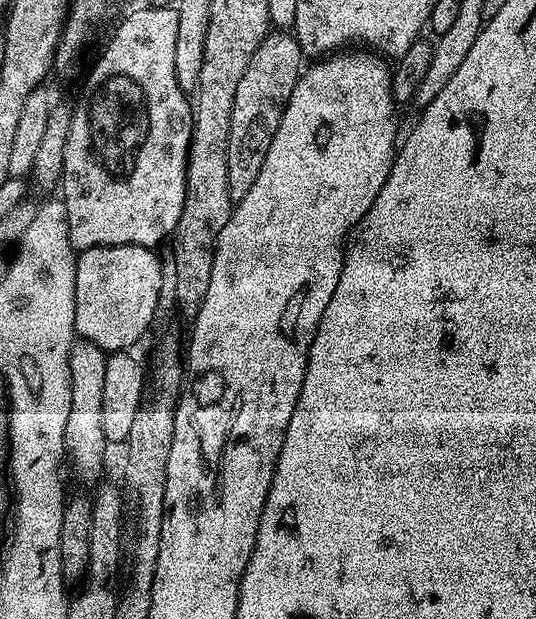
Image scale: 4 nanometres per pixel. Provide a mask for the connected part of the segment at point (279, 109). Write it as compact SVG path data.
M270 31L262 44L254 51L254 56L250 57L250 64L247 65L241 81L238 81L237 92L234 95L234 107L231 110L230 145L227 153L227 176L230 183L232 170L229 167L232 165L232 159L236 159L236 175L248 175L248 179L253 179L253 181L258 177L258 170L261 169L262 162L266 159L266 151L281 123L282 113L289 103L290 93L294 91L294 85L300 78L303 67L303 51L298 45L295 34L288 31Z

